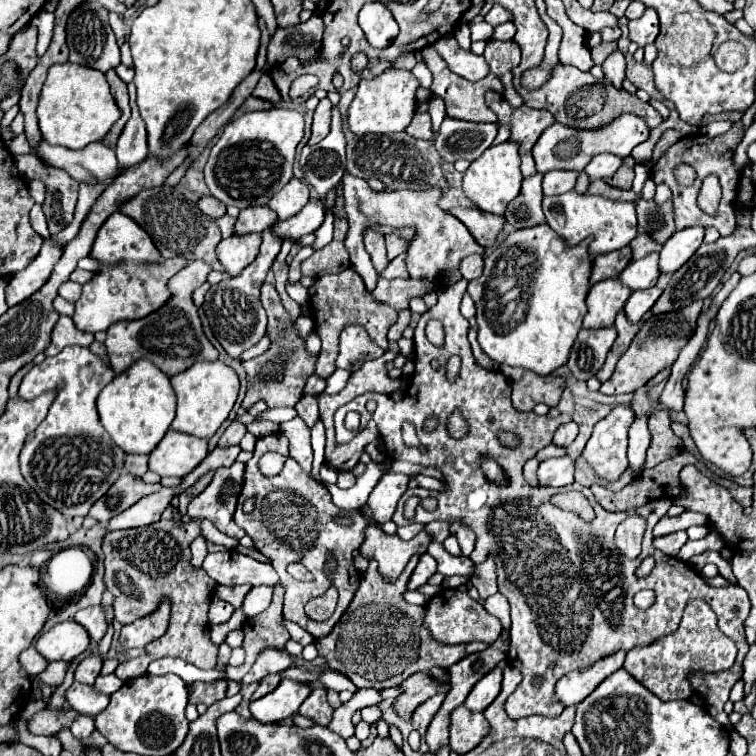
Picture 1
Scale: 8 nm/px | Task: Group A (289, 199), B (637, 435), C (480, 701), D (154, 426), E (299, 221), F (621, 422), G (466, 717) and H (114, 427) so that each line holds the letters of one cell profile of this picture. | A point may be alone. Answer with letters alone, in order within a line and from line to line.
A
B
C
D H
E
F
G

